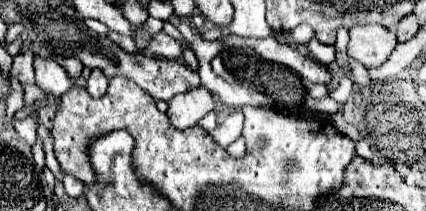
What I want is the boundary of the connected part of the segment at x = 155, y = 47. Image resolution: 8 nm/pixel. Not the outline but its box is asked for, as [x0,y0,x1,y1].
[147,31,181,59]

